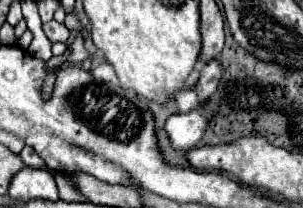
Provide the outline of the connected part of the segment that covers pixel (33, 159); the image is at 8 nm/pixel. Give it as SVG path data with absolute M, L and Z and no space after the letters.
M25 145L20 153L20 156L26 166L48 170L45 162L42 160L42 158L40 158L40 156L38 156L38 154L36 154L36 152L31 147Z

